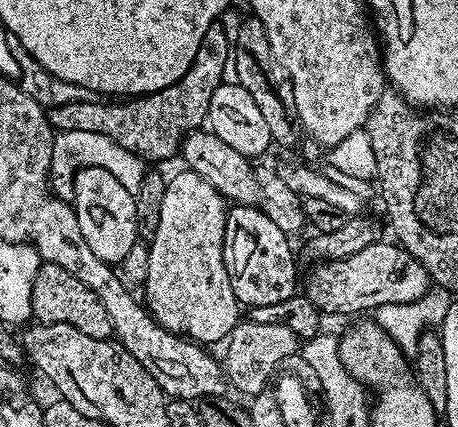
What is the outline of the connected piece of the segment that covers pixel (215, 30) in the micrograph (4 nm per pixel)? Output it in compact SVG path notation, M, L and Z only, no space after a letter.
M216 22L205 30L201 46L197 46L197 58L189 70L173 86L165 86L145 96L123 98L114 102L109 98L92 98L81 102L65 102L65 106L53 106L46 109L47 121L56 133L84 132L85 134L105 134L113 138L117 146L137 154L145 162L167 160L170 156L178 157L181 145L190 132L204 127L209 114L209 101L212 100L217 86L221 86L225 60L233 50L229 32Z

